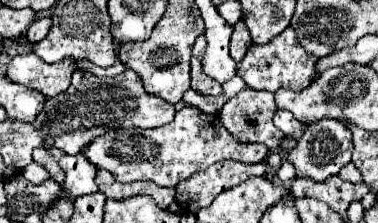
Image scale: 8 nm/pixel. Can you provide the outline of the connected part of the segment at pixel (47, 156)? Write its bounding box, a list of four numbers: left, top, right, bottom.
[33,148,65,182]

